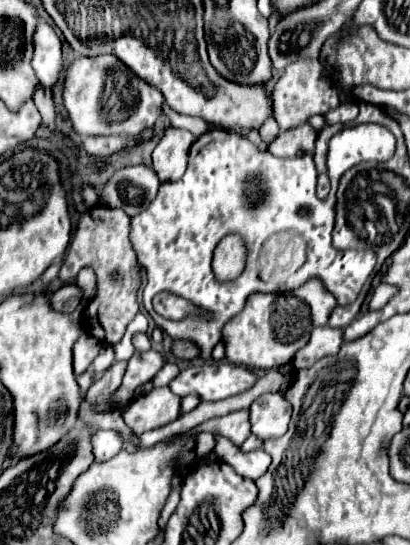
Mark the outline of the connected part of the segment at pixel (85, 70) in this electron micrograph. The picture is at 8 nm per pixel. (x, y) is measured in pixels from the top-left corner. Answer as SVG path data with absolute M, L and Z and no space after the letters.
M110 54L76 58L64 72L64 108L74 124L74 130L82 136L140 136L162 116L162 104L164 96L154 86L134 76L128 66Z

